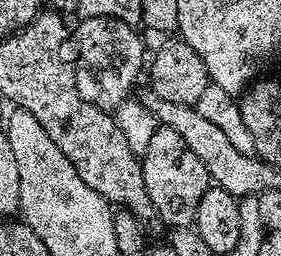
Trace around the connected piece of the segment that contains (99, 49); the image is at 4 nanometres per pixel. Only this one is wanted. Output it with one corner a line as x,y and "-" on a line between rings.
86,17
74,28
76,51
81,65
84,64
96,75
96,84
104,91
112,106
119,106
129,99
136,79
141,79
146,68
144,44
135,27
114,17

